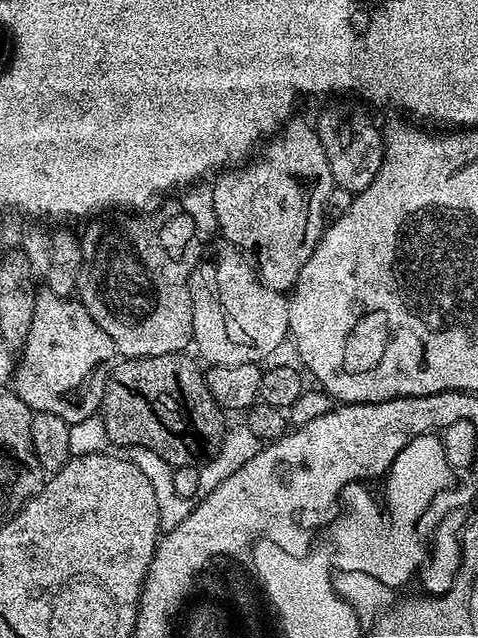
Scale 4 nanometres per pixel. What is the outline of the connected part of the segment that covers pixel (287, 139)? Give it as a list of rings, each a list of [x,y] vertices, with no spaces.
[[[287,123],[277,135],[267,139],[249,162],[237,170],[223,171],[212,184],[221,238],[249,254],[259,278],[283,294],[293,289],[304,262],[318,245],[327,219],[330,191],[336,187],[317,131],[311,125],[309,128],[294,123]]]

